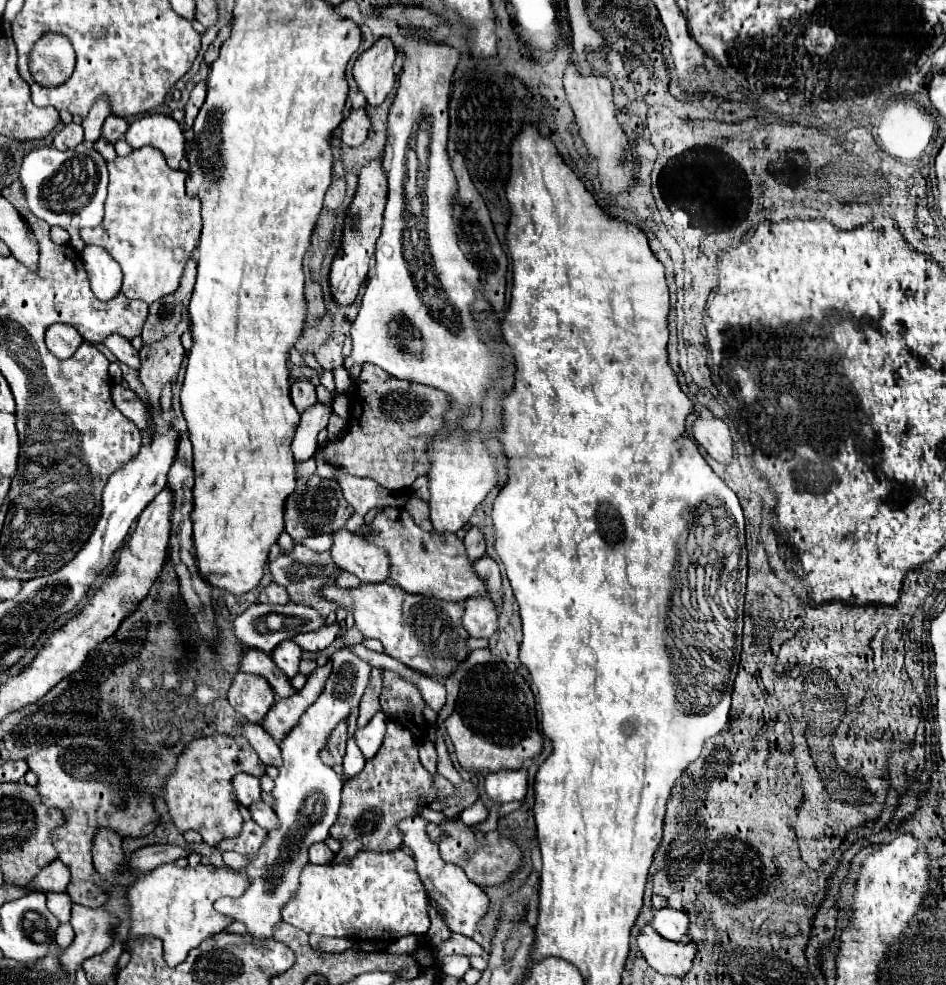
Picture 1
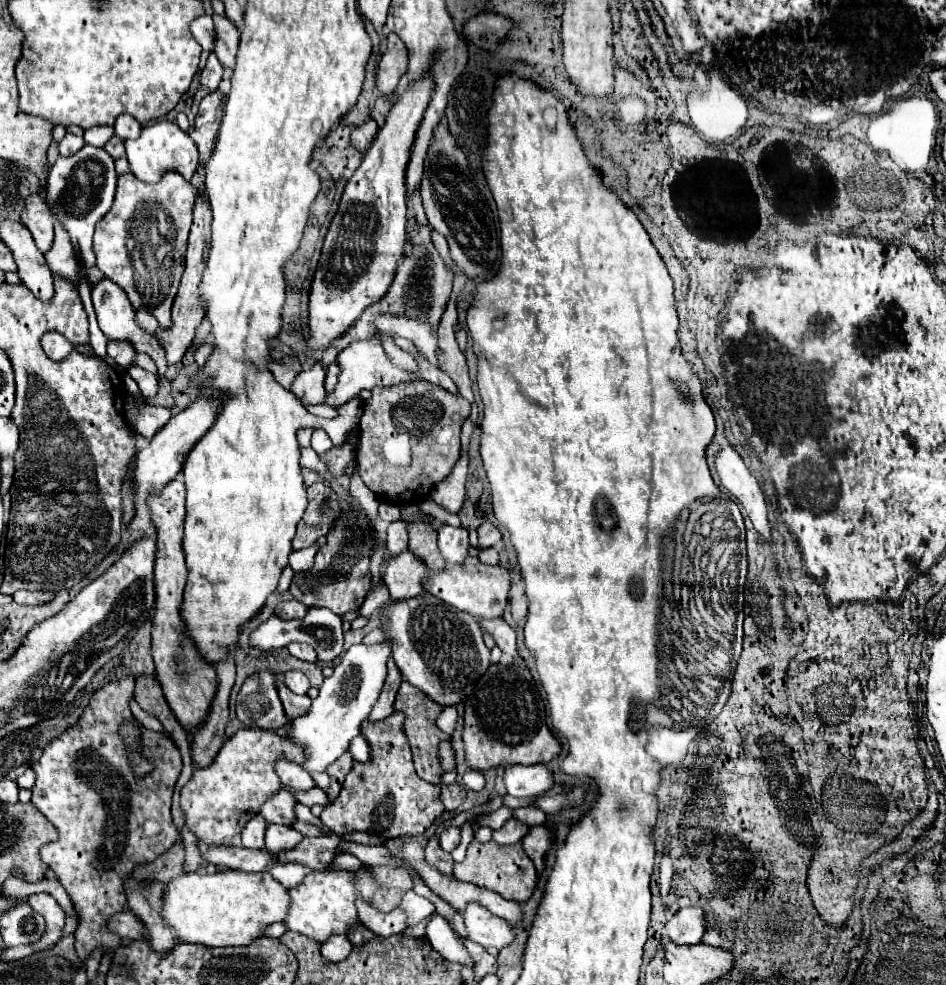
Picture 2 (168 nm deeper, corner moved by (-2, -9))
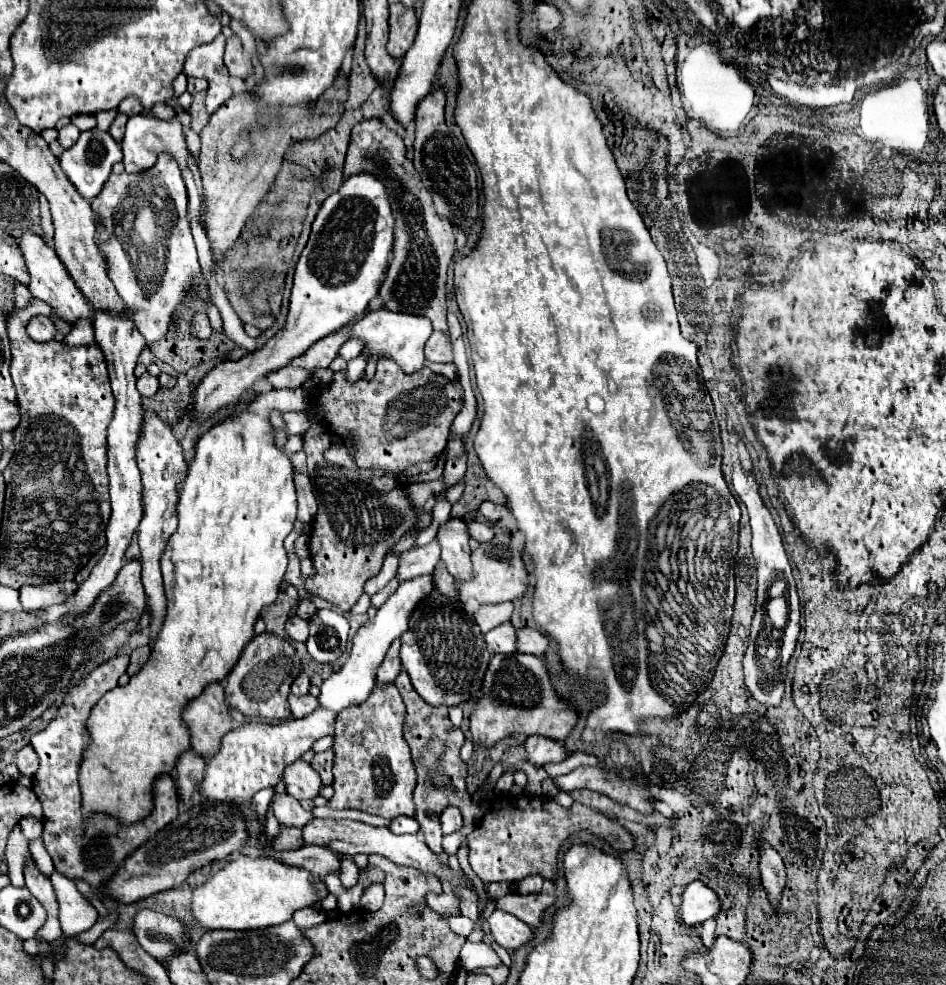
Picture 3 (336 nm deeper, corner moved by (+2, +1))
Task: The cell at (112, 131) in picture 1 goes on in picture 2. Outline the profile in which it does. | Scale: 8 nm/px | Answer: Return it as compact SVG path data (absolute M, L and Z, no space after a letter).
M122 114L120 118L116 118L116 124L114 124L114 130L120 138L138 138L140 136L140 130L142 126L136 122L136 118L128 116L128 114Z

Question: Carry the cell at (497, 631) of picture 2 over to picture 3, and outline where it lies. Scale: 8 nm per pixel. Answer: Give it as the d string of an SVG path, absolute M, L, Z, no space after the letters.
M518 628L516 630L516 646L518 646L518 652L540 656L548 646L548 638L544 634L540 634L538 630Z

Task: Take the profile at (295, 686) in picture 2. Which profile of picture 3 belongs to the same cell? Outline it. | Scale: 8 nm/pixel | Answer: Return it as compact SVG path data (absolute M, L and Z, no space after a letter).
M300 672L296 676L296 680L292 682L292 694L296 694L296 696L308 694L308 688L310 688L310 680L308 680L308 676L304 672Z

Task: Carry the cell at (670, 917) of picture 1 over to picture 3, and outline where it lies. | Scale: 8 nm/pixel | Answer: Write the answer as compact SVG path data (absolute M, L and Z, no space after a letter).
M692 882L684 888L680 902L680 918L686 926L698 926L720 912L720 900L714 890L702 882Z

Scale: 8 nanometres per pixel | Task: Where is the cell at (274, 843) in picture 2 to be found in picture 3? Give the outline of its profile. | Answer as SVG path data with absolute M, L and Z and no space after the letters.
M280 826L280 832L270 840L276 850L294 850L304 844L302 828L296 826Z

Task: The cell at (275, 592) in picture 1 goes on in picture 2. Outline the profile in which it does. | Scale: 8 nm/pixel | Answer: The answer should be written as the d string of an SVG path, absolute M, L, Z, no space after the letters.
M288 600L288 602L280 602L276 606L276 616L284 618L284 620L292 620L292 618L304 618L304 614L308 612L308 608L302 602L296 600Z

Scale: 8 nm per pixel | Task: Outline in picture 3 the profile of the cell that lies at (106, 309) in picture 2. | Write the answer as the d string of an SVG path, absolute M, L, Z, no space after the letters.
M100 310L94 316L94 332L96 332L96 342L100 344L106 364L108 364L108 374L113 395L116 400L116 410L114 418L108 426L108 476L110 476L110 504L112 504L112 516L106 528L108 544L106 544L106 554L100 558L100 562L94 566L92 574L88 576L86 582L80 584L76 592L76 600L72 602L68 616L76 616L82 610L88 610L96 596L112 584L112 578L116 578L116 572L122 568L124 552L132 540L132 534L136 532L140 520L142 520L142 496L140 496L140 470L136 466L136 444L142 434L142 424L144 424L144 406L142 406L142 396L136 390L136 378L134 378L134 366L142 350L148 348L148 342L144 336L138 332L136 324L132 318L126 314L112 314L108 310Z

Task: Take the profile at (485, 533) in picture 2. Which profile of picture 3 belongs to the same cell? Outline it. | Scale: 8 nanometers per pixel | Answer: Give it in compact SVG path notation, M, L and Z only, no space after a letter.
M484 502L484 504L478 508L478 512L480 512L484 518L488 518L490 522L496 522L496 520L502 518L502 508L496 506L496 504L492 504L492 502Z

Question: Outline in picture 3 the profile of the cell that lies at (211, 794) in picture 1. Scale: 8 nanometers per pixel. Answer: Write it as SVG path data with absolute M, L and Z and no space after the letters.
M314 710L302 720L284 720L280 724L266 722L246 722L240 728L230 730L214 754L206 762L206 774L200 784L200 794L212 802L232 802L232 794L240 794L242 800L252 798L262 788L276 788L280 782L280 772L286 764L296 762L304 752L312 750L312 744L332 734L336 716L332 712Z

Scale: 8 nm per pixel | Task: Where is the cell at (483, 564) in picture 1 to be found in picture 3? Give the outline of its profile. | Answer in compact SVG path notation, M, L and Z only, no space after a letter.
M472 520L472 522L468 524L468 530L470 530L470 536L476 538L480 544L486 544L486 542L490 542L490 540L494 538L492 526L482 524L482 522L474 522L474 520Z

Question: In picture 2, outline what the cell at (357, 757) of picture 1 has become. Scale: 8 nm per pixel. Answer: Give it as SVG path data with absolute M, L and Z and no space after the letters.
M384 640L382 644L356 644L346 650L342 662L334 668L334 674L324 680L318 698L312 700L310 712L290 722L292 738L308 752L304 770L324 772L328 764L332 764L346 752L350 740L360 734L362 720L368 718L382 692L386 680L386 660L390 658L390 654L392 646L388 640Z

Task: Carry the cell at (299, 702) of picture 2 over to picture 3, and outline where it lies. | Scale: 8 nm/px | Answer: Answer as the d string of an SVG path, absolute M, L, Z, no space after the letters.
M290 694L288 696L288 704L290 704L290 710L292 710L294 718L306 716L312 710L316 710L316 698L310 696L310 694L306 694L306 696L294 696L294 694Z

